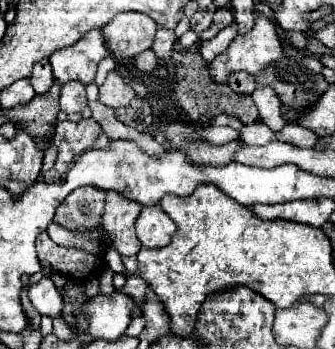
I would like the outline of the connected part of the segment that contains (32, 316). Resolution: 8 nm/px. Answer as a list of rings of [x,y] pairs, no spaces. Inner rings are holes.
[[[28,286],[23,287],[21,291],[21,302],[25,309],[28,319],[30,319],[30,323],[35,325],[33,327],[39,328],[41,315],[35,310],[33,305],[30,302],[30,299],[27,296],[27,288]]]

